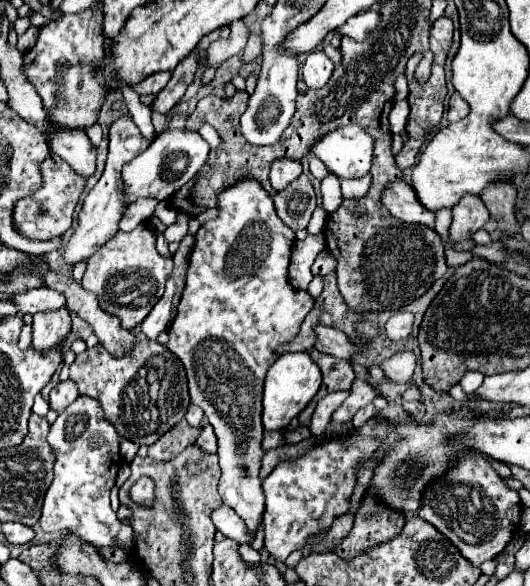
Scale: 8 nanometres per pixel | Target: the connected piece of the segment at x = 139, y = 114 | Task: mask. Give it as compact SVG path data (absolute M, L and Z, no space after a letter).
M122 86L120 92L125 100L133 121L138 125L142 135L150 141L153 141L156 134L151 120L152 112L150 106L142 104L140 96L128 86Z

